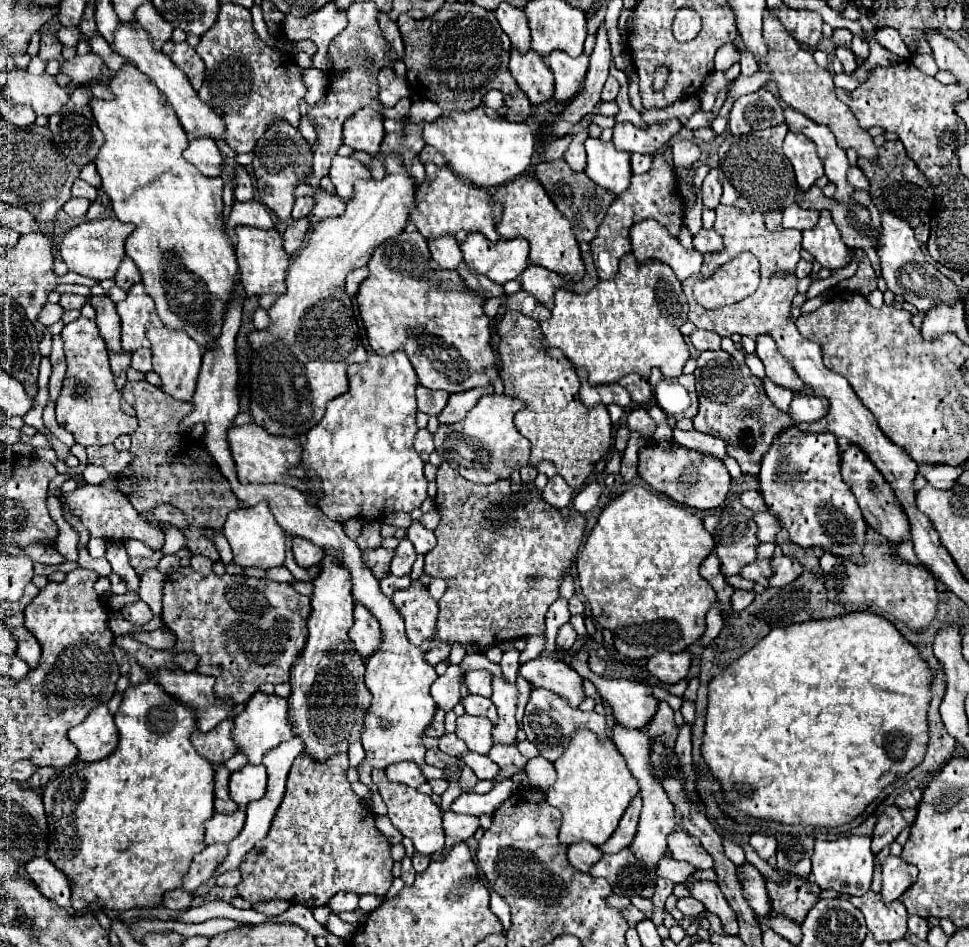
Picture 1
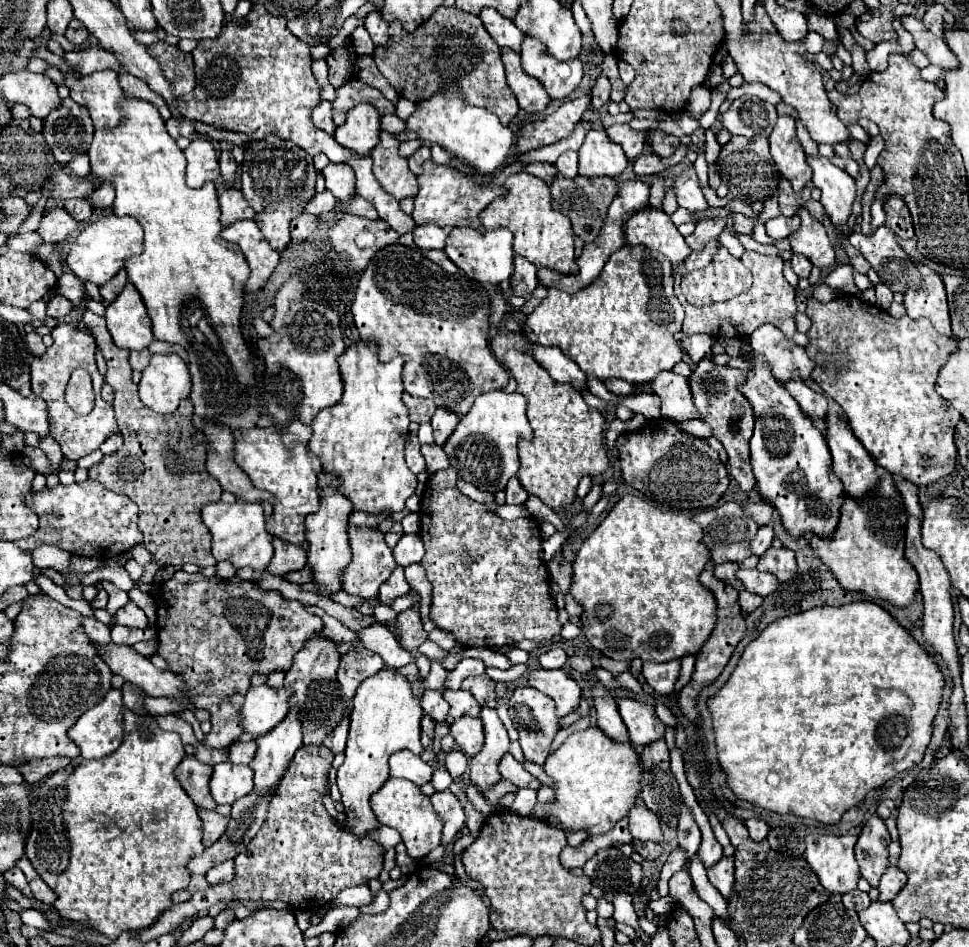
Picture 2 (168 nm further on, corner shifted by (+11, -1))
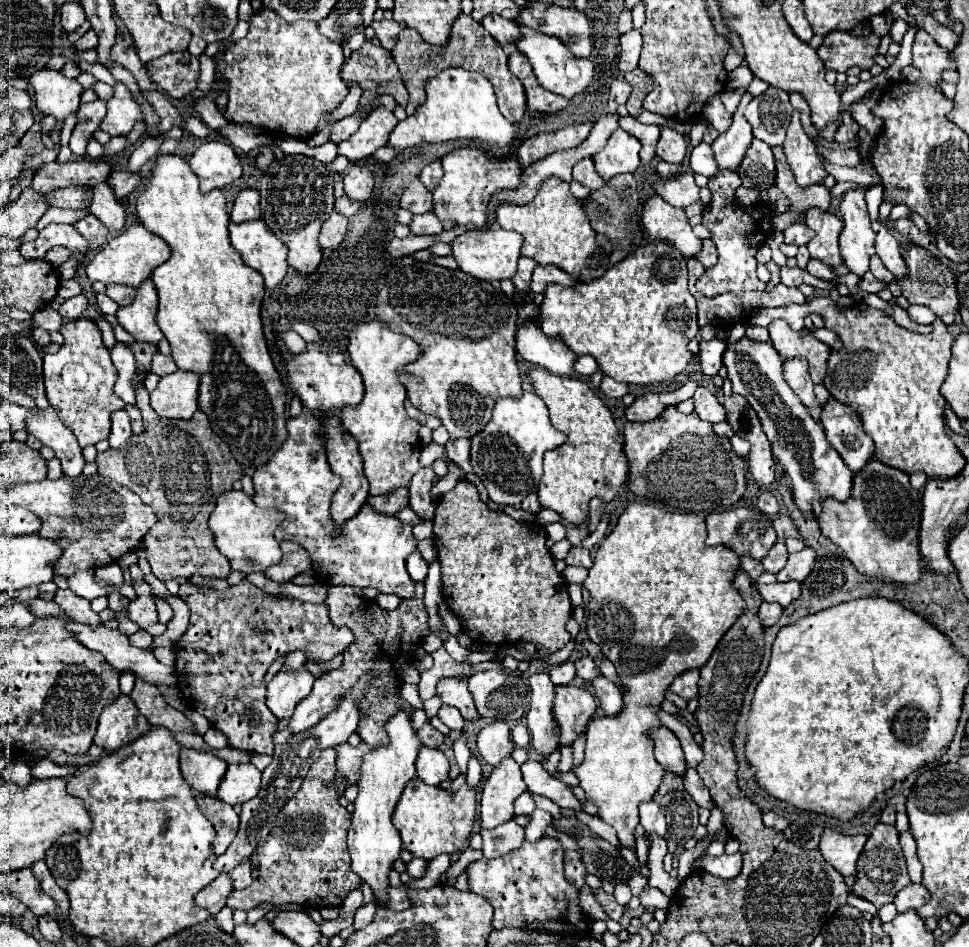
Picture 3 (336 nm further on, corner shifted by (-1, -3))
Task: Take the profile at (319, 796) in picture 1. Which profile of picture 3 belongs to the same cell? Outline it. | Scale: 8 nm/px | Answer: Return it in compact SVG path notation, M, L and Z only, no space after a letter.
M326 749L310 767L300 791L282 807L278 827L270 831L268 839L250 857L252 885L236 891L240 899L234 899L234 895L228 899L232 909L250 911L260 903L298 903L316 909L340 907L346 895L362 883L350 869L346 833L352 815L338 803L334 759L336 751Z

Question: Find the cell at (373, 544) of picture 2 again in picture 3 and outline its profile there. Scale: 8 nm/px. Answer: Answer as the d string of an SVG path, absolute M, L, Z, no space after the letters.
M288 437L286 443L276 451L276 455L266 463L264 467L256 469L252 475L254 479L254 503L262 507L274 507L286 515L286 519L278 525L276 529L276 539L278 541L296 541L310 553L312 569L322 585L356 585L356 587L376 587L380 593L394 593L402 599L412 599L414 597L414 583L406 571L406 559L408 555L416 549L416 539L412 535L412 527L404 525L396 517L386 517L380 515L364 505L357 516L349 519L340 525L340 535L336 539L334 535L334 521L330 515L330 501L336 489L340 487L340 477L332 473L326 451L322 441L304 441L304 439L292 439Z

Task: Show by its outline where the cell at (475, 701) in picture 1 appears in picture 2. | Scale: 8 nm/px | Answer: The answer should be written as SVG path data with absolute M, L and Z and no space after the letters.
M444 691L444 699L450 703L450 715L456 719L456 717L464 717L464 715L470 715L470 717L478 717L480 715L480 705L478 701L472 697L472 693L468 691Z

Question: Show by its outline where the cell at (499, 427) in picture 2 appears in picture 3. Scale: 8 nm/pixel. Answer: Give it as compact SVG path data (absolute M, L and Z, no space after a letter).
M524 391L518 401L496 401L490 423L472 439L470 463L494 503L520 505L526 495L538 491L544 453L564 443L564 435L556 431L548 419L548 409L544 401L534 391Z

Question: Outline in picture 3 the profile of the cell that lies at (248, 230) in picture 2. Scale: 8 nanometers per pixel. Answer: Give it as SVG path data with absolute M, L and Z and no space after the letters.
M260 219L248 223L230 223L230 239L244 263L264 277L266 289L274 289L288 271L288 247L268 231Z

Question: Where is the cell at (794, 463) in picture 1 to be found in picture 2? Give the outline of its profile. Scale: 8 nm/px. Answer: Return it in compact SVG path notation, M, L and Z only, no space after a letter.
M746 355L746 359L752 363L752 371L746 373L746 383L740 391L748 397L756 415L756 427L750 439L756 489L760 497L780 513L780 521L788 535L802 537L810 533L822 539L832 537L840 523L844 489L832 471L828 443L780 381L772 377L770 367L764 365L760 357Z

